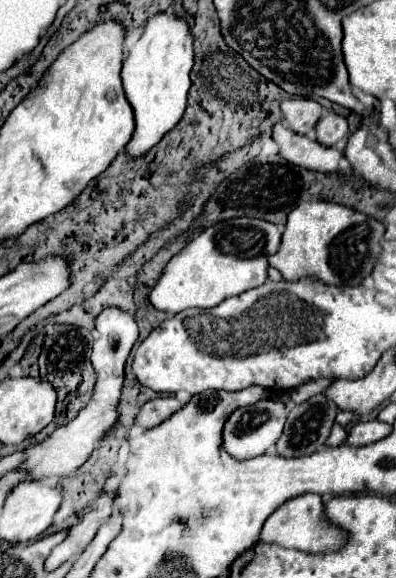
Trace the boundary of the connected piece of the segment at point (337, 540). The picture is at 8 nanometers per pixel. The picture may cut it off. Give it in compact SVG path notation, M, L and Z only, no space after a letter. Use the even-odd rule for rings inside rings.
M304 494L298 498L292 498L284 502L270 518L264 522L260 532L260 542L266 544L278 544L282 548L302 550L306 554L324 554L324 552L336 552L348 542L348 532L338 528L326 518L322 498L318 494Z

